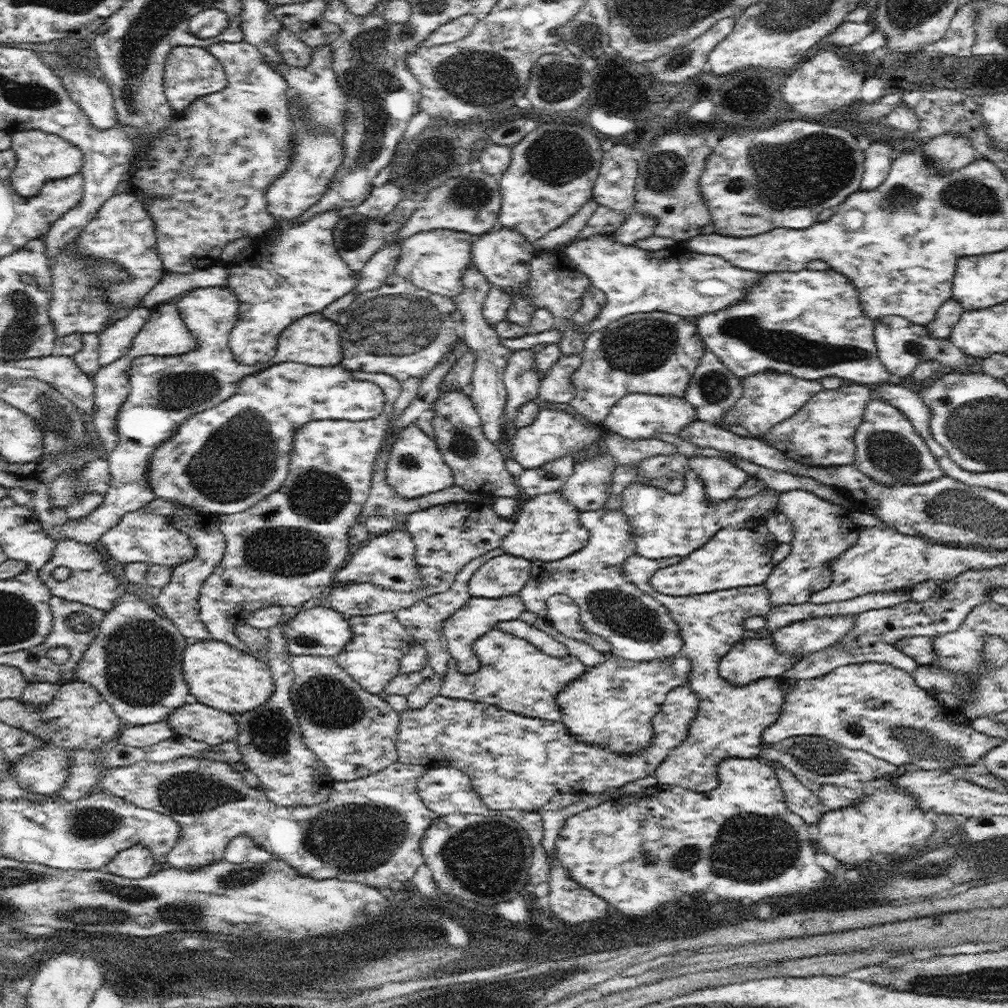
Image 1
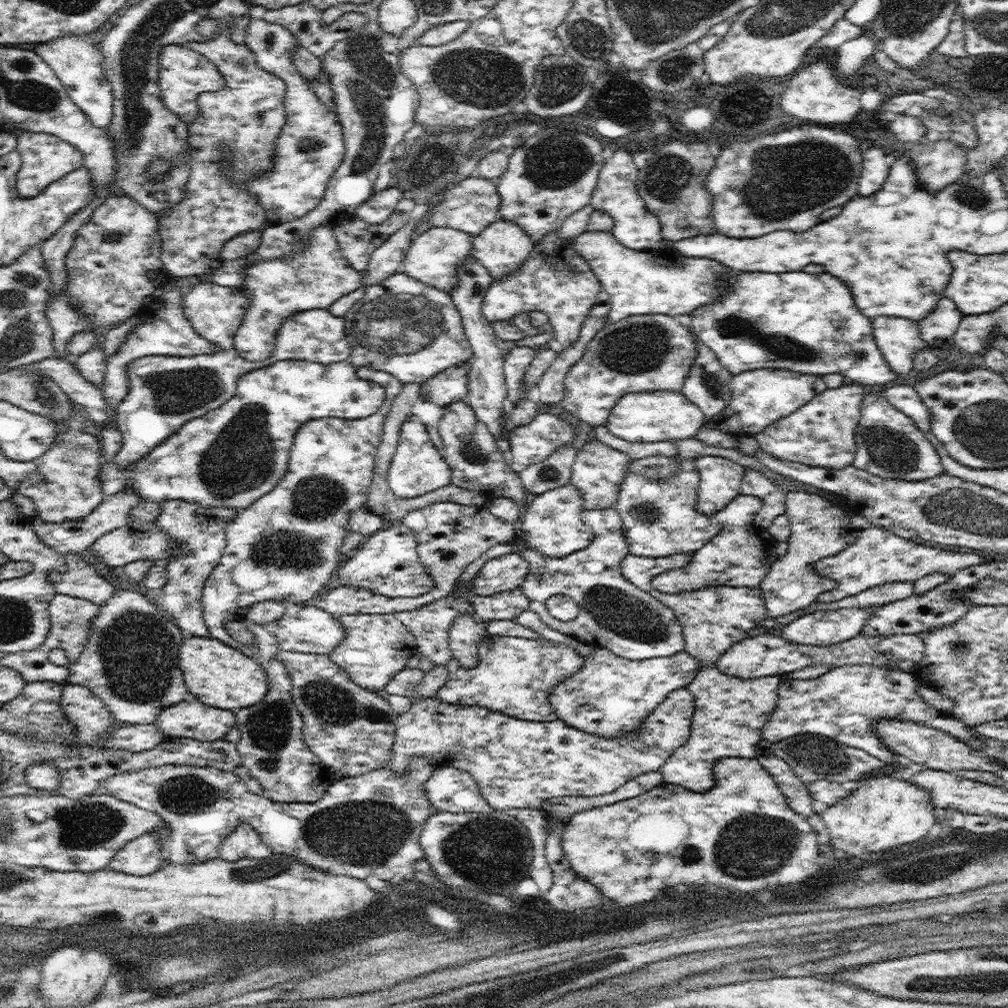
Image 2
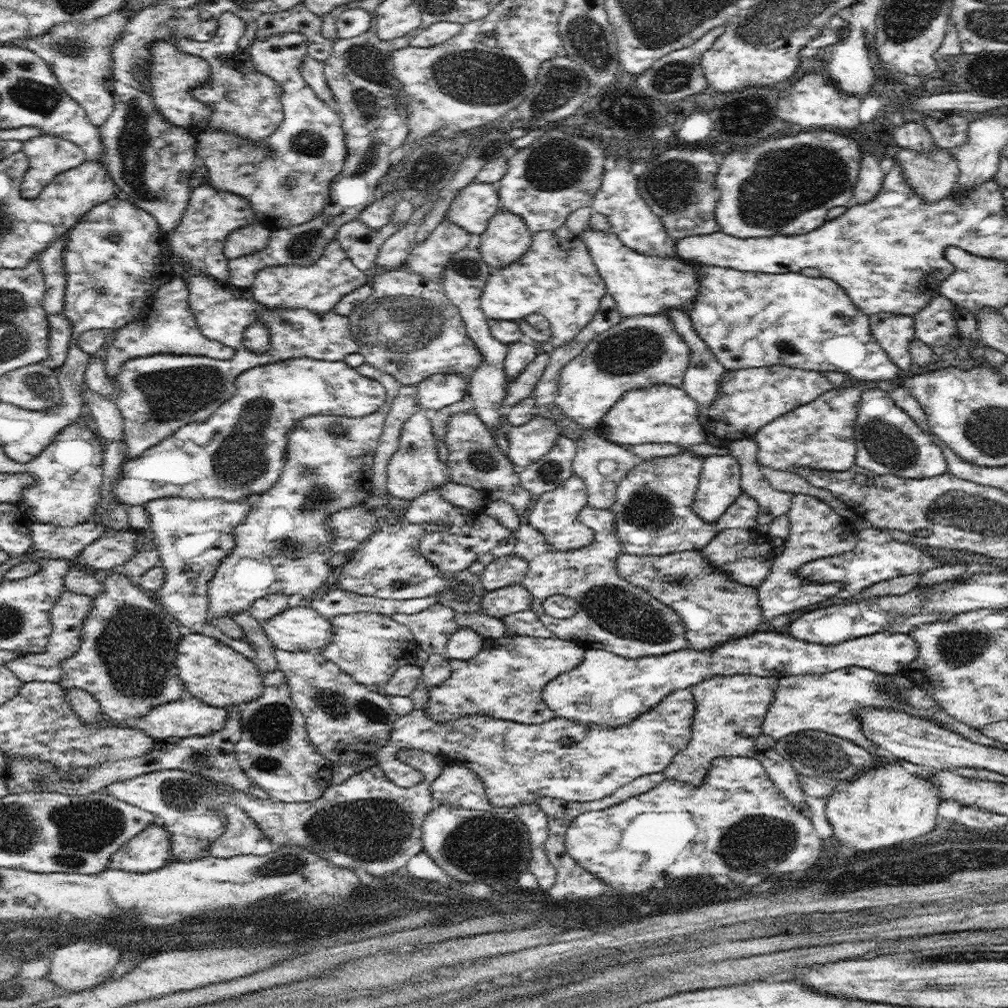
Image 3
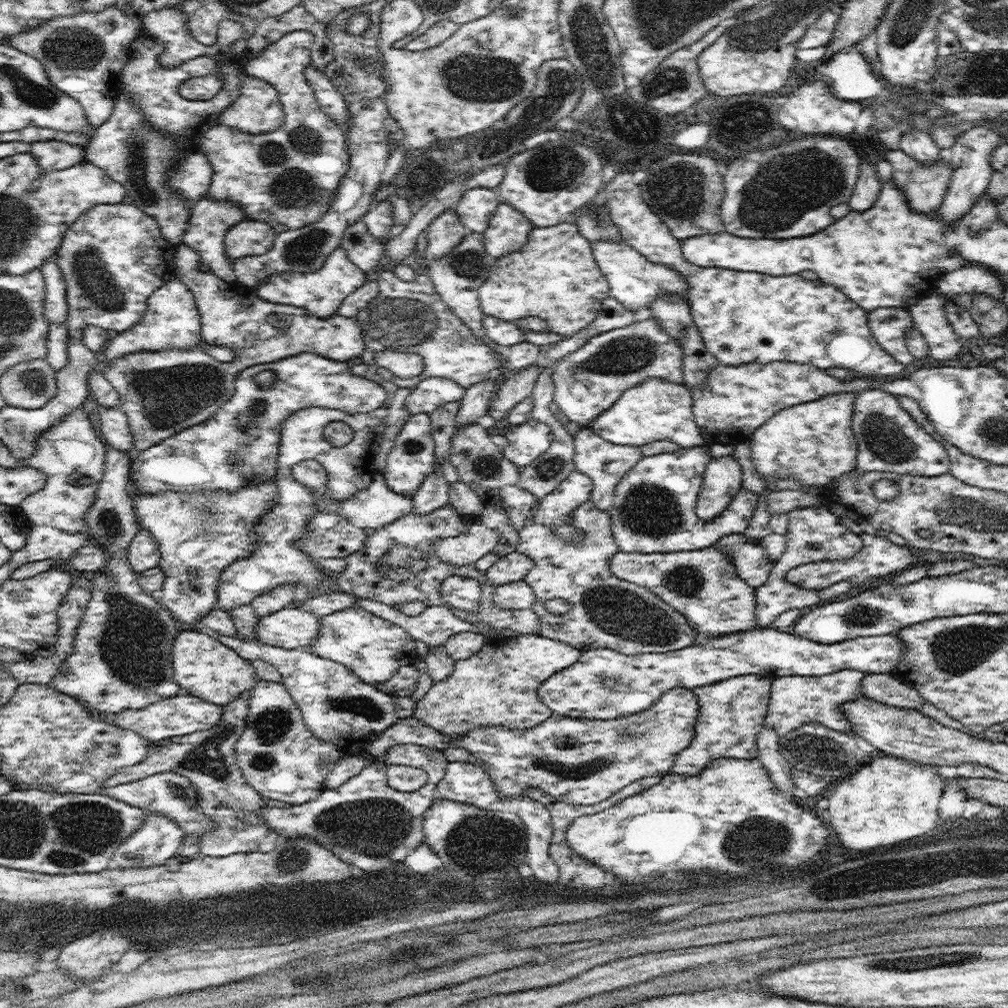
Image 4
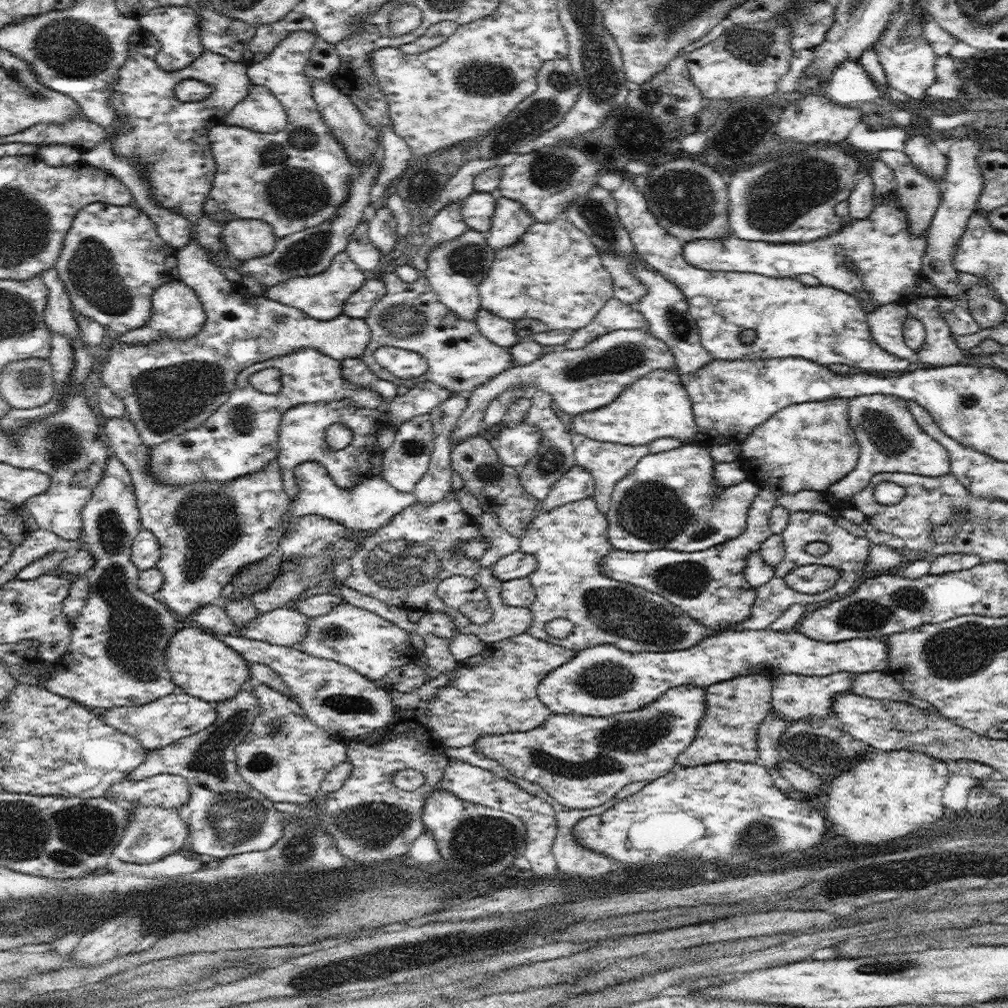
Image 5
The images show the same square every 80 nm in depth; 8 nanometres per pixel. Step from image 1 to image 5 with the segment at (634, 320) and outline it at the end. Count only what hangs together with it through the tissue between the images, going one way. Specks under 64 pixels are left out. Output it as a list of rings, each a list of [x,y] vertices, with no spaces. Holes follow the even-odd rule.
[[[650,328],[640,330],[614,330],[600,336],[588,345],[578,350],[562,350],[550,352],[531,364],[524,366],[514,365],[508,370],[502,371],[498,376],[491,378],[484,384],[479,384],[468,396],[466,410],[460,415],[456,426],[450,435],[452,446],[476,436],[480,432],[480,422],[488,406],[500,394],[518,389],[519,386],[532,397],[532,392],[544,391],[552,395],[553,402],[560,409],[572,417],[582,413],[600,410],[608,404],[612,404],[618,398],[618,394],[628,388],[645,374],[652,370],[668,370],[679,374],[676,359],[672,355],[670,347],[664,341],[652,337]]]

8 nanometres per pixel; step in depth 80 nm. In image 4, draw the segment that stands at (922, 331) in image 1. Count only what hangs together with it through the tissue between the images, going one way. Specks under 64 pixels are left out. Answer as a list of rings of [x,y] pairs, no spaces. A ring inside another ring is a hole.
[[[879,308],[867,313],[868,325],[878,345],[905,367],[915,359],[906,345],[906,332],[914,326],[911,313],[901,308]]]

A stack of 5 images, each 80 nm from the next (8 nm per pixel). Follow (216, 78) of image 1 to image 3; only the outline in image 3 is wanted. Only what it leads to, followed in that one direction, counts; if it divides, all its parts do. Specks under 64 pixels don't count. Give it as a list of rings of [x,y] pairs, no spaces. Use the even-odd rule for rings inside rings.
[[[156,41],[151,44],[150,54],[151,69],[149,70],[149,94],[157,112],[168,123],[179,126],[180,128],[188,128],[194,135],[203,132],[209,127],[212,107],[206,106],[203,102],[194,98],[191,90],[199,87],[211,77],[211,68],[209,62],[205,58],[186,54],[178,50],[175,41]]]

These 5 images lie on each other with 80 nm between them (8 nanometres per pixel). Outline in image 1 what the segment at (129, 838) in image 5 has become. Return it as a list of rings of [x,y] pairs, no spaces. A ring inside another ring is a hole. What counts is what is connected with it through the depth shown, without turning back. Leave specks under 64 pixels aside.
[[[138,845],[128,848],[128,850],[122,850],[113,856],[104,869],[114,876],[136,880],[149,876],[155,863],[152,852],[148,848]]]

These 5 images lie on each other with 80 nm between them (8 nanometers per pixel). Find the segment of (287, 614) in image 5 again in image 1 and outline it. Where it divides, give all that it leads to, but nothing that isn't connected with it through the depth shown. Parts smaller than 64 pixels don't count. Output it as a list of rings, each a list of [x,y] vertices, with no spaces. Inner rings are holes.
[[[328,604],[313,606],[305,611],[298,611],[283,626],[289,654],[314,655],[334,658],[352,639],[352,629],[347,617]]]

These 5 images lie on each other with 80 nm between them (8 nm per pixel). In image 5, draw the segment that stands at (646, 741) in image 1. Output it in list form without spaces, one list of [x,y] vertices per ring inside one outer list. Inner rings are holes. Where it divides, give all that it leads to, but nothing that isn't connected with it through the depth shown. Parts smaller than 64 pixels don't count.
[[[736,628],[708,636],[686,650],[642,651],[629,653],[613,644],[579,650],[574,658],[551,670],[537,686],[539,699],[555,714],[607,717],[644,708],[663,692],[680,685],[707,687],[738,677],[764,675],[769,679],[781,674],[828,676],[836,672],[856,674],[886,671],[885,638],[851,638],[849,641],[812,640],[795,630],[777,631]]]

